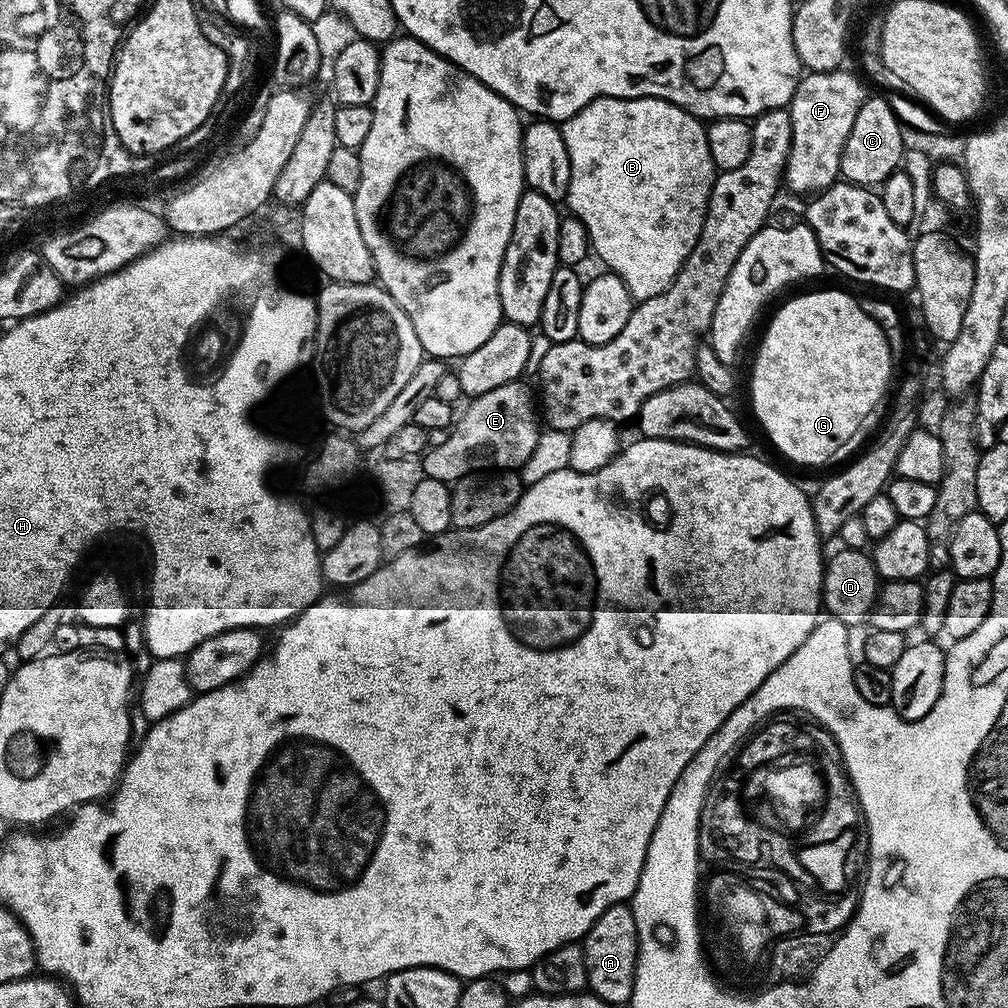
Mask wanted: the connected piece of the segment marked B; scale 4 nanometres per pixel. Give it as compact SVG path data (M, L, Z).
M599 96L594 98L578 114L574 114L568 120L559 125L560 133L566 144L566 154L570 156L570 190L566 201L567 211L586 226L588 242L594 256L604 263L603 267L609 272L613 272L630 290L633 301L639 302L646 298L654 298L654 294L662 294L670 282L678 274L678 270L686 262L690 250L694 250L694 242L702 234L702 222L706 218L708 209L708 199L712 193L712 184L716 181L717 171L714 162L710 158L710 146L706 142L708 133L705 121L699 116L692 116L686 110L674 106L670 102L660 100L657 96L643 96L627 100L626 98L610 98L609 96Z

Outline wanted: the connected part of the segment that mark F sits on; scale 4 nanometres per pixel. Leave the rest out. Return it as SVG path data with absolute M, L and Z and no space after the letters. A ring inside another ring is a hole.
M843 67L833 72L805 71L801 75L798 86L794 90L794 98L787 106L792 127L790 154L784 167L783 183L792 192L823 192L831 184L837 183L840 176L840 159L842 150L846 148L846 138L850 138L850 130L854 127L854 118L858 118L858 110L862 110L866 99L864 84L852 72L844 72Z

